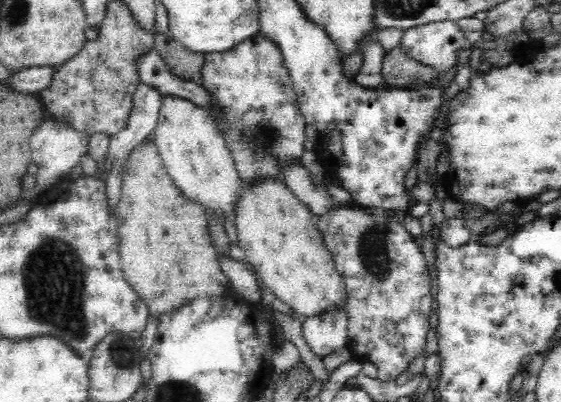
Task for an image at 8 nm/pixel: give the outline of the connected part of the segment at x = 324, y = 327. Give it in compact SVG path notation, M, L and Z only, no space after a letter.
M328 312L324 316L302 319L302 336L308 348L324 358L346 346L349 339L345 312Z

